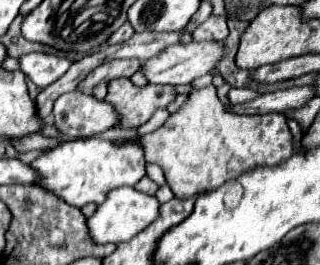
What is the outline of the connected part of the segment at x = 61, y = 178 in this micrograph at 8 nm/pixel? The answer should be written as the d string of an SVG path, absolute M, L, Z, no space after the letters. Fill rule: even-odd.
M99 137L89 139L73 139L65 141L63 145L41 153L33 163L31 169L37 173L37 185L45 191L51 191L61 201L83 207L87 203L103 203L107 191L121 187L121 185L135 185L139 179L145 177L145 157L139 145L113 145Z

